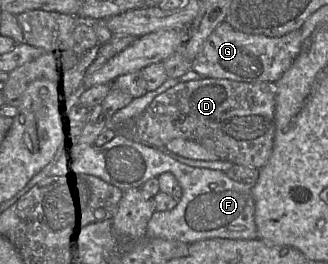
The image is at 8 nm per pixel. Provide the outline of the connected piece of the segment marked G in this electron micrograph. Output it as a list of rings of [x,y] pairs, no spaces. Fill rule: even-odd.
[[[223,21],[209,35],[193,62],[192,71],[203,77],[230,79],[239,82],[278,81],[291,67],[301,50],[301,29],[281,37],[246,34]]]

